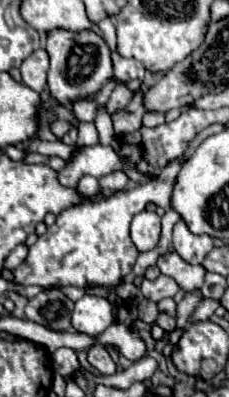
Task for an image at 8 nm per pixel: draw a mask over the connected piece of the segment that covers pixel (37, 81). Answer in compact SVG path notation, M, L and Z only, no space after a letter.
M43 48L35 50L31 56L27 56L21 64L21 76L23 82L33 88L35 92L41 92L47 86L47 70L49 70L49 56Z

